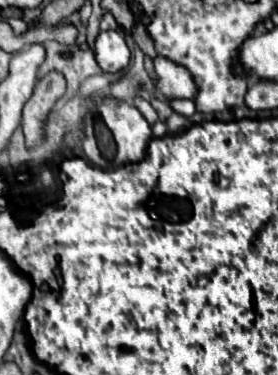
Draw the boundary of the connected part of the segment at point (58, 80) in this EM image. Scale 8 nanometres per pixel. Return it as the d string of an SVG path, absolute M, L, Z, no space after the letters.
M49 72L37 82L33 96L27 100L23 108L23 132L29 148L37 146L43 140L43 122L57 98L63 96L63 92L65 80L63 76L59 76L59 72Z

